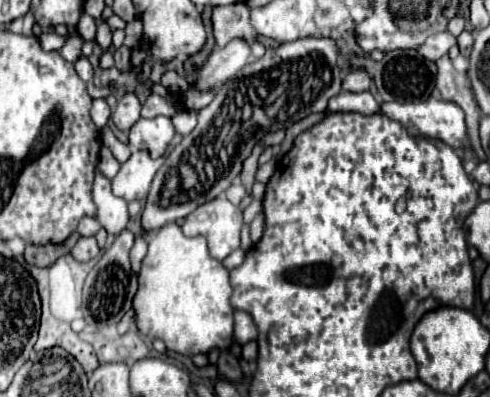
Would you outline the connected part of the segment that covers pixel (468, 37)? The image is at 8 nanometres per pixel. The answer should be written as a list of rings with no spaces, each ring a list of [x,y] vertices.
[[[463,31],[463,33],[457,37],[457,43],[459,43],[461,55],[469,57],[469,53],[471,53],[471,47],[473,47],[473,33],[469,33],[469,31]]]

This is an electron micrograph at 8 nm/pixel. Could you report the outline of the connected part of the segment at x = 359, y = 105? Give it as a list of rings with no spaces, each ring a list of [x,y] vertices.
[[[341,91],[339,95],[329,99],[329,113],[359,113],[359,115],[373,115],[379,111],[379,103],[373,99],[369,91],[351,93]]]

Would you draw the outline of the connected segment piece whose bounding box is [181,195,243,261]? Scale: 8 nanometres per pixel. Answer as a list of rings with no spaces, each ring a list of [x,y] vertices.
[[[221,195],[199,205],[191,215],[187,215],[181,229],[187,237],[203,235],[209,243],[211,257],[223,261],[231,251],[241,247],[241,225],[243,213]]]

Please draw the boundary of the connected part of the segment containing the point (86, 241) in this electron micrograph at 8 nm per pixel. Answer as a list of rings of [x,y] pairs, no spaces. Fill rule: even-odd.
[[[79,237],[79,241],[71,249],[71,255],[77,261],[89,261],[89,259],[99,257],[101,255],[101,249],[97,247],[97,239],[95,237]]]

